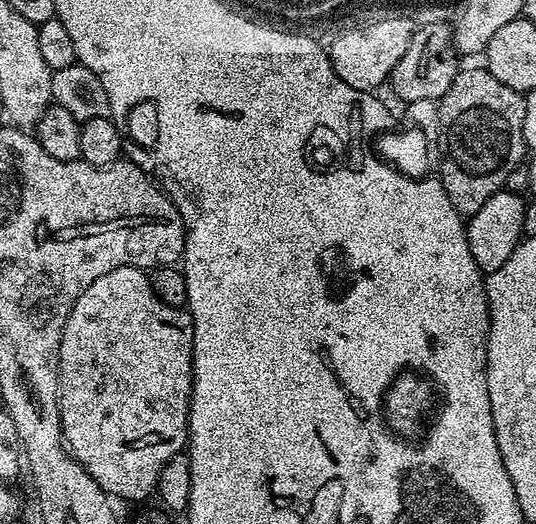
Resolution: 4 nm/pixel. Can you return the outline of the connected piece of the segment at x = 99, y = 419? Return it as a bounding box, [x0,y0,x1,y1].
[59,265,193,501]

